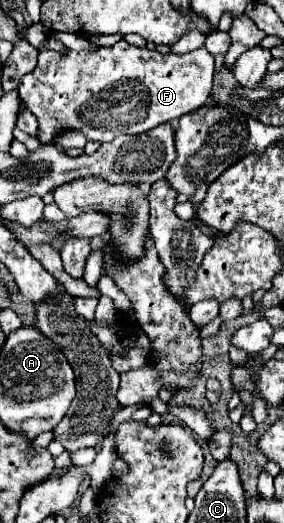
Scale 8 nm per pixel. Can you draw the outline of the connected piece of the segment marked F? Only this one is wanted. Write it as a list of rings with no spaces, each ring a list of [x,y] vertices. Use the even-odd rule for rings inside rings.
[[[120,40],[110,48],[98,50],[42,50],[38,56],[38,64],[32,72],[20,78],[18,94],[22,104],[38,118],[36,138],[40,144],[56,144],[56,136],[66,130],[78,130],[86,136],[86,140],[96,140],[100,144],[114,140],[120,134],[142,134],[158,124],[178,120],[180,116],[198,110],[210,98],[214,76],[214,56],[206,52],[206,48],[192,50],[188,54],[160,54],[156,50],[138,48]]]

